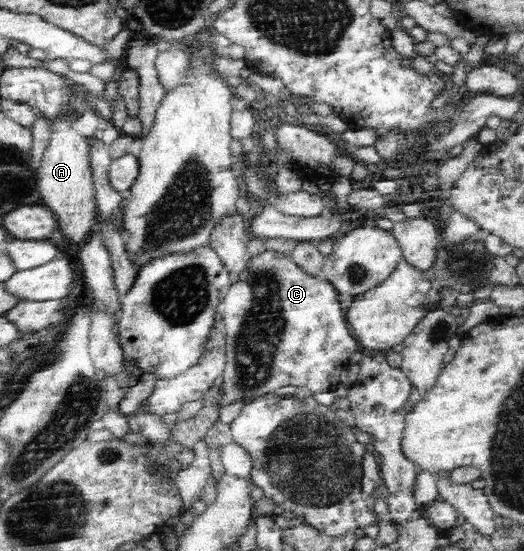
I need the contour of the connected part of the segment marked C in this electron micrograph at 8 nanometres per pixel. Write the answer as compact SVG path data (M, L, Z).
M262 250L260 254L251 256L248 260L248 264L239 272L238 276L234 276L232 284L229 286L226 296L223 297L221 305L221 322L222 329L224 331L224 337L226 341L226 356L227 363L222 374L222 389L224 389L224 395L221 401L220 408L234 403L237 400L248 402L254 400L254 398L260 398L264 394L274 393L274 390L282 388L282 386L307 386L313 394L318 392L333 391L340 383L340 374L349 363L352 362L352 352L361 350L358 344L358 339L354 337L351 329L346 322L346 316L344 316L344 310L340 306L340 300L338 300L339 292L336 287L323 275L312 275L312 273L306 272L305 268L299 266L294 260L291 254L285 254L278 250Z

